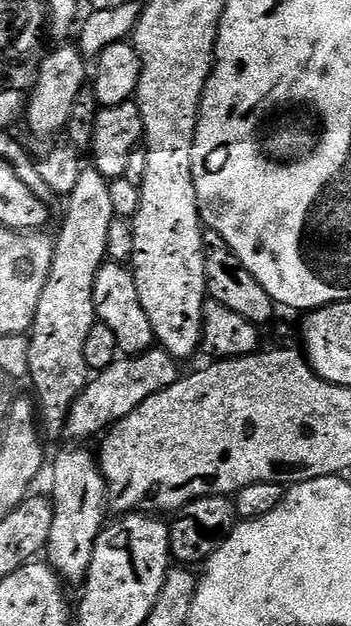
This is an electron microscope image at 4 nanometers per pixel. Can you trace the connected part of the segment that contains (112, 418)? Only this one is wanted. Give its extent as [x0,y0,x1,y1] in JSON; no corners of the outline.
[65,346,181,442]

